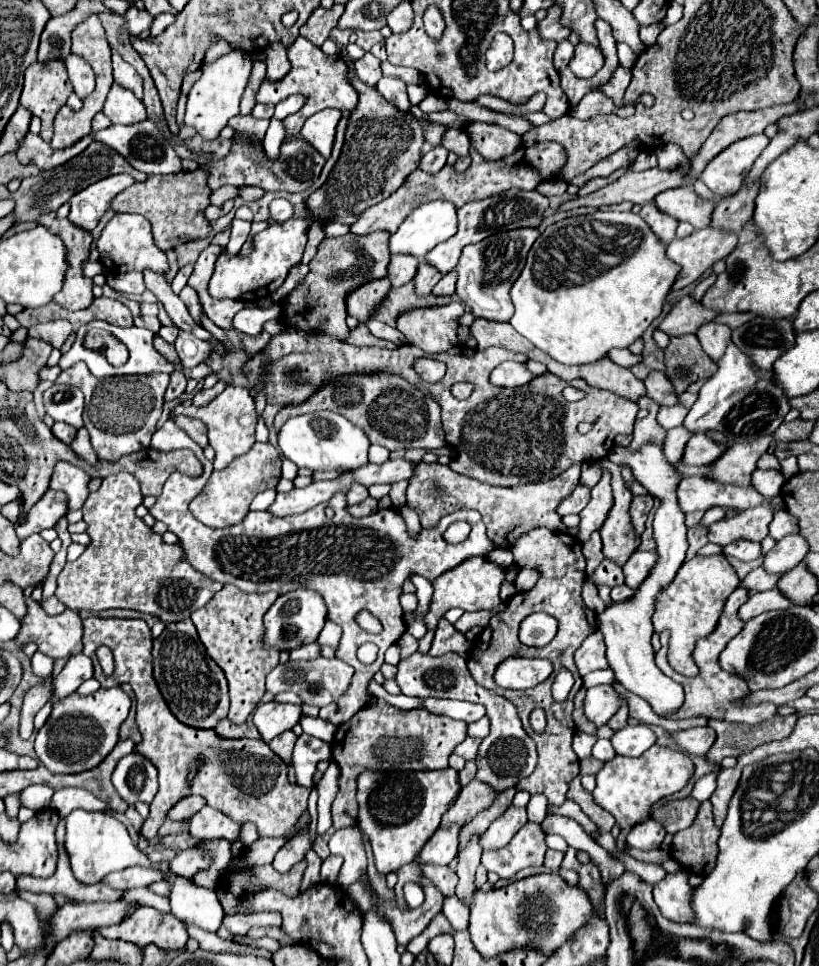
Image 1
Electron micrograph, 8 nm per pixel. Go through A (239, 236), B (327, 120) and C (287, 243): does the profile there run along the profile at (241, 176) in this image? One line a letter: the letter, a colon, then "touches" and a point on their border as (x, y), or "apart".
A: apart
B: touches (313, 148)
C: apart

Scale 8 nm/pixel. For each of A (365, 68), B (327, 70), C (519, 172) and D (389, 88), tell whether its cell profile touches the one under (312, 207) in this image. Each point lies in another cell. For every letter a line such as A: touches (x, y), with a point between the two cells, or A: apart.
A: touches (361, 79)
B: touches (354, 87)
C: touches (389, 195)
D: touches (390, 102)

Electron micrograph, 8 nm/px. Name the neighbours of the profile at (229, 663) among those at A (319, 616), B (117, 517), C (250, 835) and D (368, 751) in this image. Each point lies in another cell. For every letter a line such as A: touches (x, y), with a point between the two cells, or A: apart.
A: touches (263, 627)
B: touches (207, 601)
C: apart
D: apart

